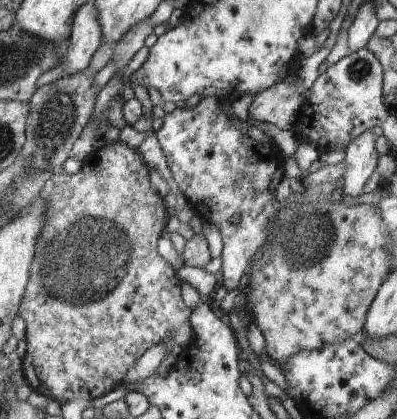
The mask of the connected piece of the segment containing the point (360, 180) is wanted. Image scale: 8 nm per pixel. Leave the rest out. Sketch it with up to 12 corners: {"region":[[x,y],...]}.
{"region":[[366,131],[344,149],[342,196],[362,196],[378,166]]}

